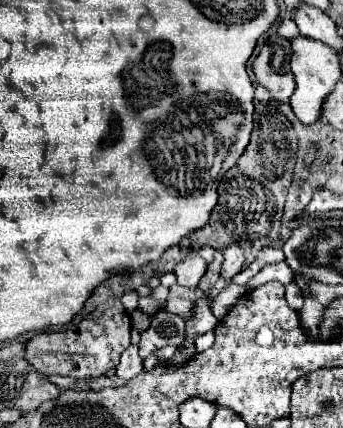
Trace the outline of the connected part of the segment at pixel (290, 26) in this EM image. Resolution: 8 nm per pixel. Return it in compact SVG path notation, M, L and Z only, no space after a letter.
M285 18L283 22L281 22L281 26L279 26L279 36L283 36L283 38L287 38L287 40L293 40L295 36L299 36L299 28L297 28L297 24L291 20L291 18Z

